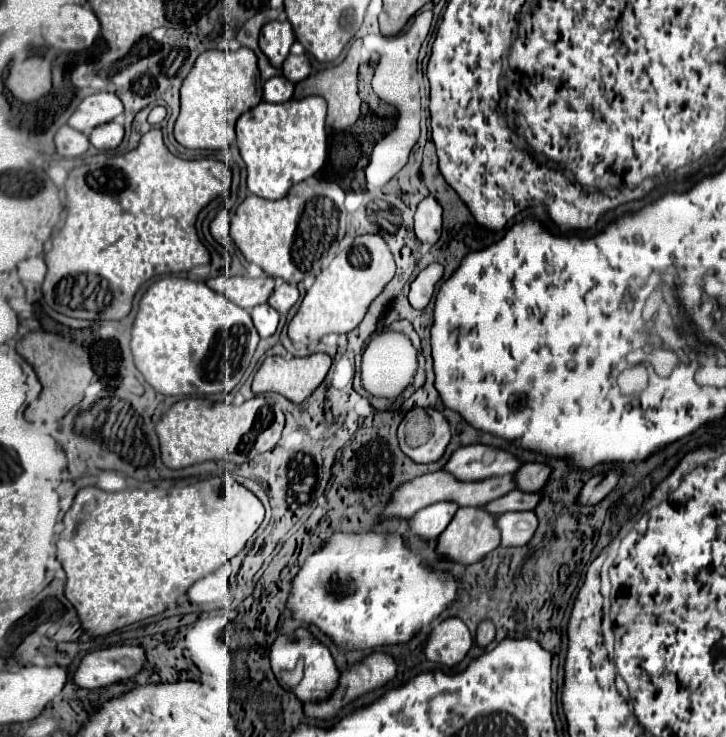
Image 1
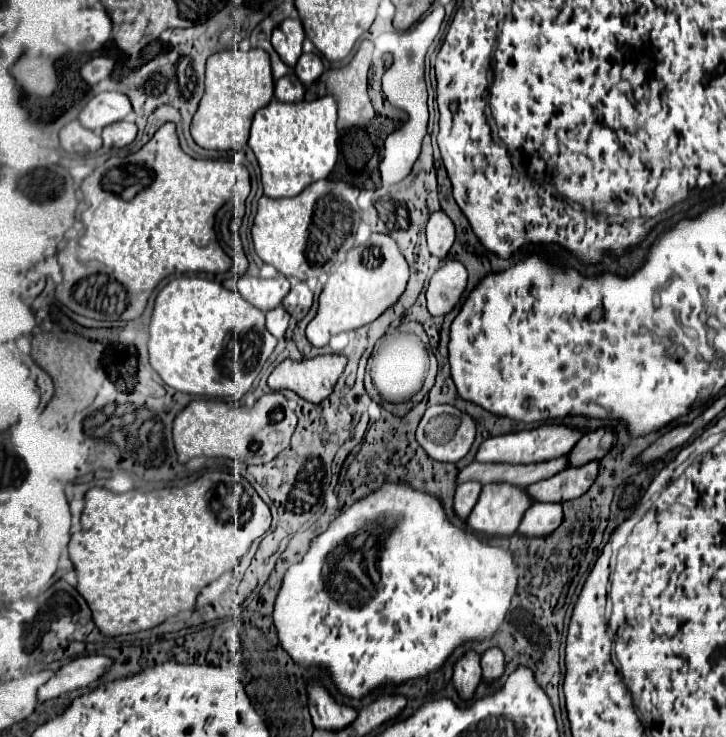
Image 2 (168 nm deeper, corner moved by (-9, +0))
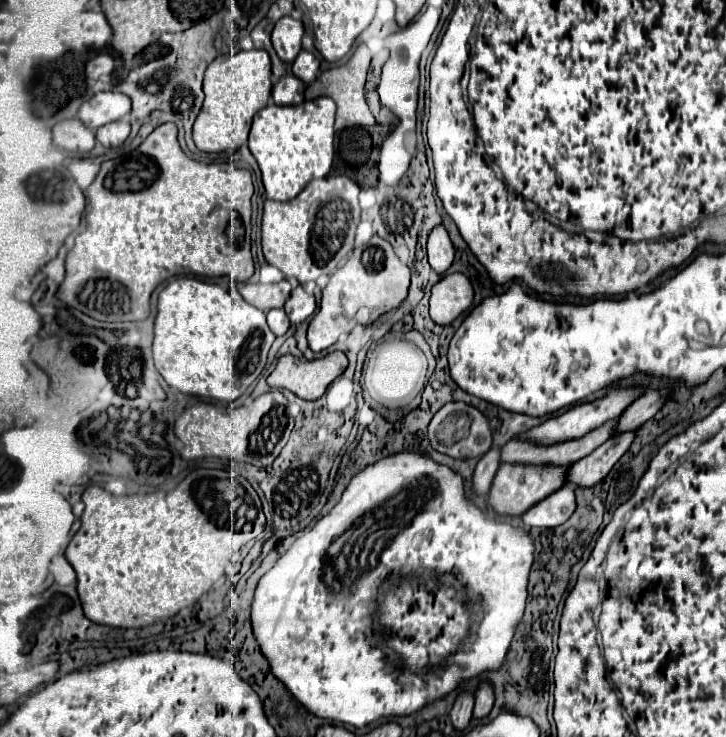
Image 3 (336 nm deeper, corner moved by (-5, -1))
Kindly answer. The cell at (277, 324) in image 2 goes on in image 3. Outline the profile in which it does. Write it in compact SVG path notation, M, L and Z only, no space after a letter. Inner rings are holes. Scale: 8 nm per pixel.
M271 310L271 312L267 312L267 324L269 324L269 328L271 328L271 332L275 336L283 336L289 330L289 326L291 326L285 310Z

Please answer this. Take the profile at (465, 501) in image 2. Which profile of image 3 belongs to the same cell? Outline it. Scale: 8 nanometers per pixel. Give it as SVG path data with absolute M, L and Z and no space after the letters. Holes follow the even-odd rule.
M493 446L479 462L477 462L477 468L475 468L475 474L473 474L473 490L477 494L483 494L483 492L489 492L491 488L491 482L493 482L493 476L495 472L499 470L499 452L501 448L499 446Z

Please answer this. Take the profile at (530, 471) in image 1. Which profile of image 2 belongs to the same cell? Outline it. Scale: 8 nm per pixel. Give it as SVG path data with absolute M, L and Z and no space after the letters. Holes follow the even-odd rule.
M605 427L581 437L575 443L575 447L567 453L567 467L579 467L583 463L601 459L611 449L613 443L615 443L615 435L611 433L611 429L605 429ZM601 443L603 443L603 449L601 449Z

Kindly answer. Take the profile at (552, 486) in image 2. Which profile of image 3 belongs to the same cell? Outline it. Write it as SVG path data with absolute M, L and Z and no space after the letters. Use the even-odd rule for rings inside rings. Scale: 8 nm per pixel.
M635 430L623 432L623 436L613 436L605 444L601 444L595 452L585 456L583 460L577 460L569 468L569 484L587 488L599 484L613 464L629 450L631 442L635 440Z

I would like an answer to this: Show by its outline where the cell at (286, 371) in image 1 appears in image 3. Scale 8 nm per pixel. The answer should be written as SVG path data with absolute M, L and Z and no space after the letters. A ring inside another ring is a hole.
M329 352L319 360L305 360L285 354L279 358L275 370L269 374L271 388L287 388L303 400L317 400L327 386L345 372L347 356L343 352Z

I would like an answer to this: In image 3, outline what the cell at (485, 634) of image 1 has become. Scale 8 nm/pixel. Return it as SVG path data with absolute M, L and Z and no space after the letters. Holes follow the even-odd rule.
M481 684L481 688L475 694L475 708L473 718L487 718L493 708L493 688L489 684Z

